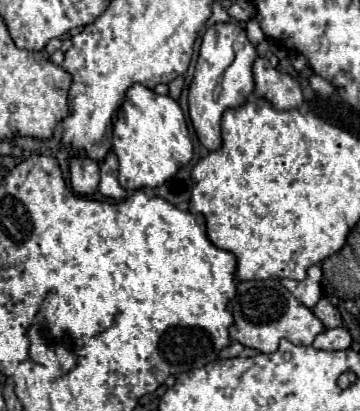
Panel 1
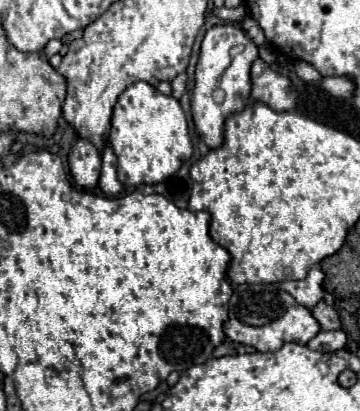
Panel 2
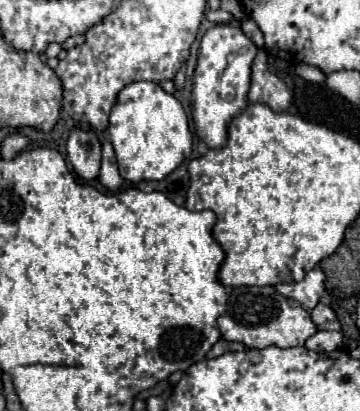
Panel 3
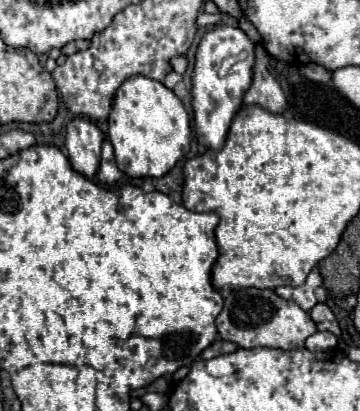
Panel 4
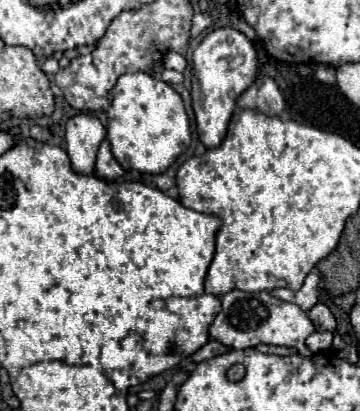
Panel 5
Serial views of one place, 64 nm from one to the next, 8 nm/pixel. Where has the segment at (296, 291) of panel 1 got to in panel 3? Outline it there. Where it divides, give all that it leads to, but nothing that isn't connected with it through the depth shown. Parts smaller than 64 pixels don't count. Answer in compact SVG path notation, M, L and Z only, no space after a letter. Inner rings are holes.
M312 268L304 280L278 284L276 290L288 298L294 298L304 310L312 310L324 292L324 272L320 268Z

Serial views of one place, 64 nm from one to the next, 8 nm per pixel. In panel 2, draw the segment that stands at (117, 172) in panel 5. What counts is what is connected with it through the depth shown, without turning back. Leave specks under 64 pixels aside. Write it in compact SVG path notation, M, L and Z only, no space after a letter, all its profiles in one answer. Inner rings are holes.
M106 146L102 152L102 174L100 174L98 186L108 196L120 196L122 194L122 184L116 178L116 154L112 152L110 146Z

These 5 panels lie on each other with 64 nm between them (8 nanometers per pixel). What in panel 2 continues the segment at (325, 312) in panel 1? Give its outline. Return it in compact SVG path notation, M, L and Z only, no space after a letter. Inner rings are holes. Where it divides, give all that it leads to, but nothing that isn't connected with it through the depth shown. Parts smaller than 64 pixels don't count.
M324 300L312 308L312 316L318 320L322 330L336 330L342 326L338 312L332 306L328 306Z

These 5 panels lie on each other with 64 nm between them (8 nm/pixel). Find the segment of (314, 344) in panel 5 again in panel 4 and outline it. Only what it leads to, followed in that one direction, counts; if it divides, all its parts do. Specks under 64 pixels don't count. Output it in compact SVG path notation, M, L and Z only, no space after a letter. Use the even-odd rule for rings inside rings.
M316 332L306 340L306 348L316 352L316 350L330 350L336 348L338 338L332 332Z

